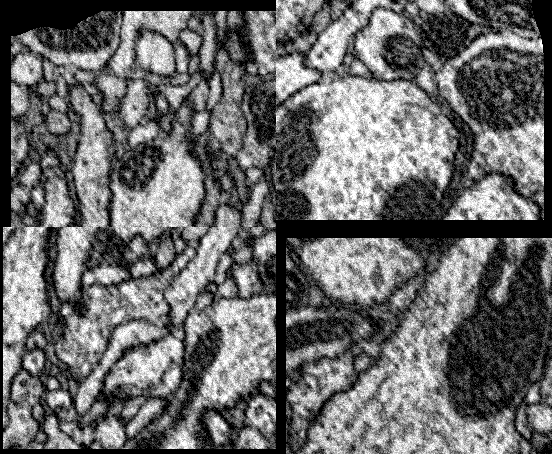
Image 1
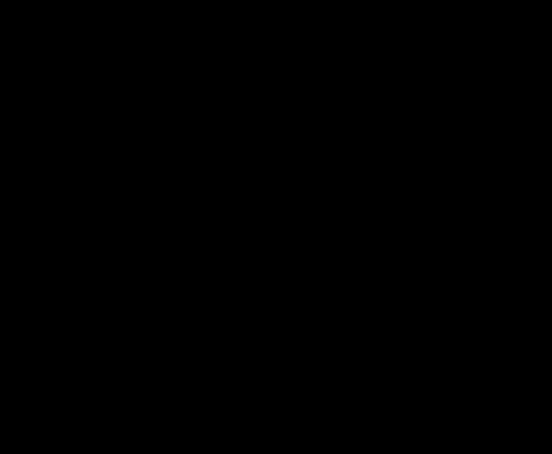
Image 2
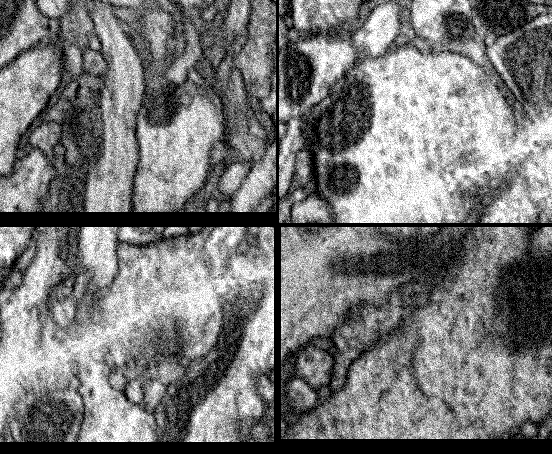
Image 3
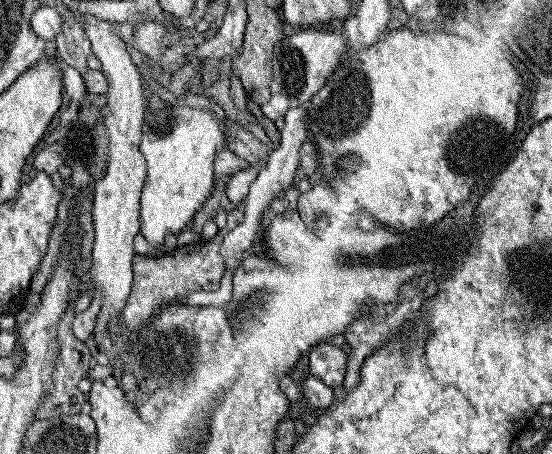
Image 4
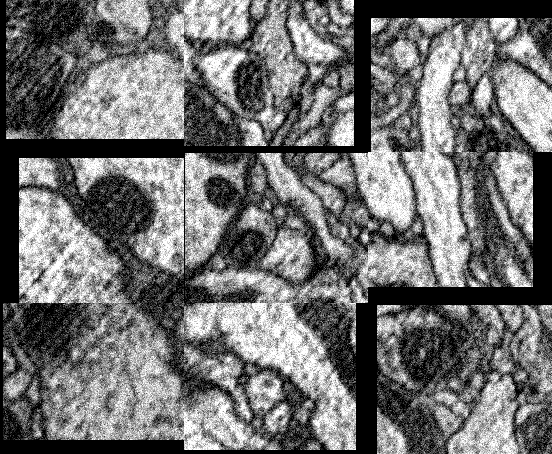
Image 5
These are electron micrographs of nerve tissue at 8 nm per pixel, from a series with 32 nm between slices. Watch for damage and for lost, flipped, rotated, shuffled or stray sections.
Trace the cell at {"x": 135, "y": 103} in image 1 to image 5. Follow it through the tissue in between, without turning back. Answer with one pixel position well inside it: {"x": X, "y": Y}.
{"x": 405, "y": 55}

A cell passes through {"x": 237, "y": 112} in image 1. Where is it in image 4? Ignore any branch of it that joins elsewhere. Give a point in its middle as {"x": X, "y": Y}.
{"x": 254, "y": 65}

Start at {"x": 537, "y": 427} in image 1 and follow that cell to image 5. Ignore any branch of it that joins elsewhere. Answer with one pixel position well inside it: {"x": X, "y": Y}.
{"x": 13, "y": 387}

